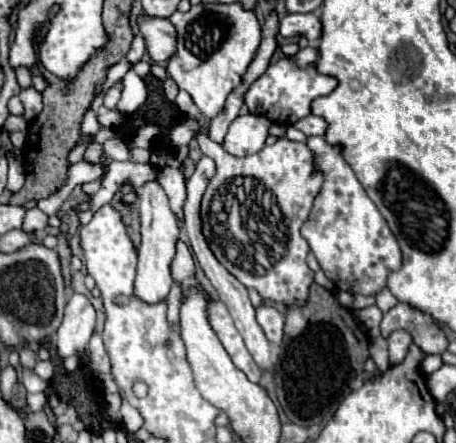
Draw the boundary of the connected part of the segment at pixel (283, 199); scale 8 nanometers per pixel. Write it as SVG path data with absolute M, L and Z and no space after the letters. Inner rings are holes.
M199 136L199 148L217 164L217 172L201 200L203 234L207 244L217 254L217 260L243 286L257 290L263 300L281 302L285 306L307 304L309 286L313 284L313 270L305 262L309 244L301 236L301 226L309 220L313 202L325 182L323 172L317 168L315 154L305 142L293 142L287 138L279 138L275 144L243 158L231 156L223 150L223 146L211 142L207 136ZM233 200L235 206L251 206L249 214L245 214L245 208L241 208L241 218L245 218L241 222L241 230L247 236L249 246L229 246L231 234L227 232L225 222L217 222L213 218L229 216Z

